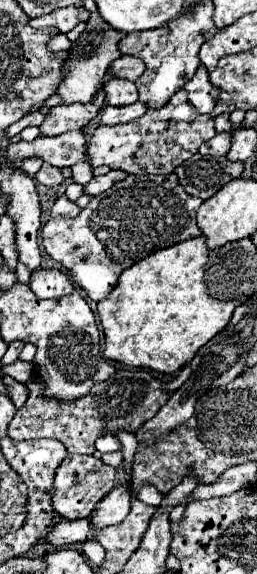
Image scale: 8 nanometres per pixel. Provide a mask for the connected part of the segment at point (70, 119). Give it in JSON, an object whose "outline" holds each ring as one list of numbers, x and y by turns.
{"outline":[[108,68,98,92,96,92,96,98,92,100,92,104,60,104,60,106,54,106,50,110,50,114,46,116,46,120,42,122,40,134,42,136,56,136,56,134,62,134,62,132,68,132,68,130,84,128,104,108,104,90,102,90,102,86,112,78,114,76]]}

